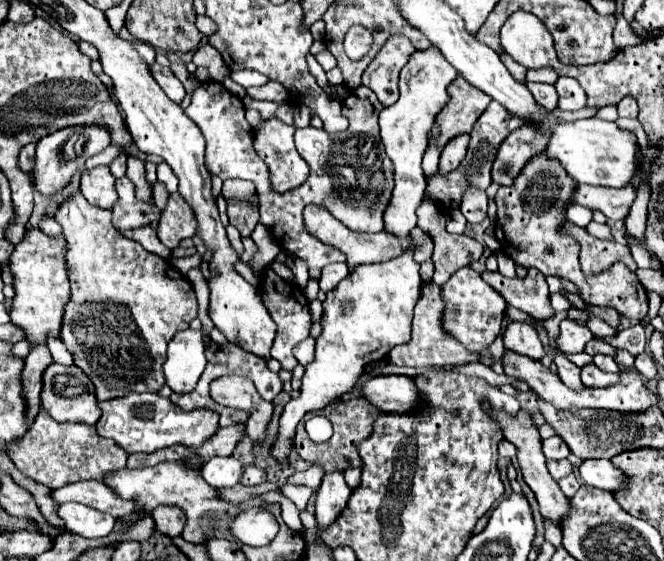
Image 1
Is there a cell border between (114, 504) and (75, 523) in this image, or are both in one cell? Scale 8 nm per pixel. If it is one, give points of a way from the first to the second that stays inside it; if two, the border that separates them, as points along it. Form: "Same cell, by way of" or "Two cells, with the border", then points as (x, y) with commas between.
Two cells, with the border (59, 504), (67, 502), (82, 503), (82, 505), (87, 505), (88, 507), (93, 507), (95, 510), (110, 514), (117, 520)

